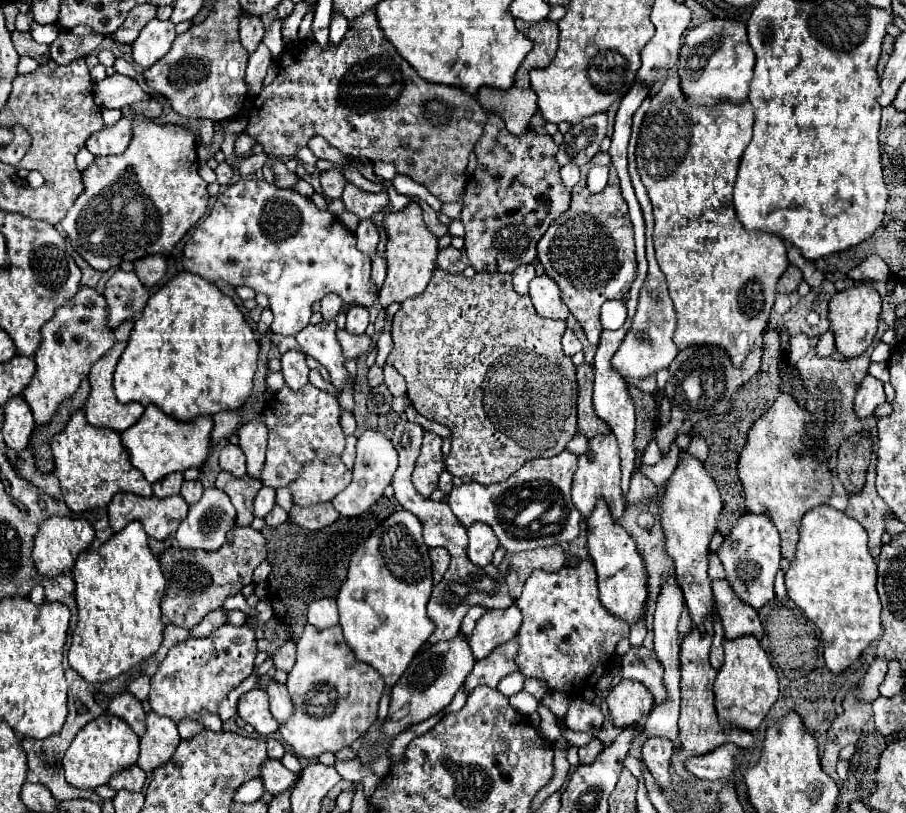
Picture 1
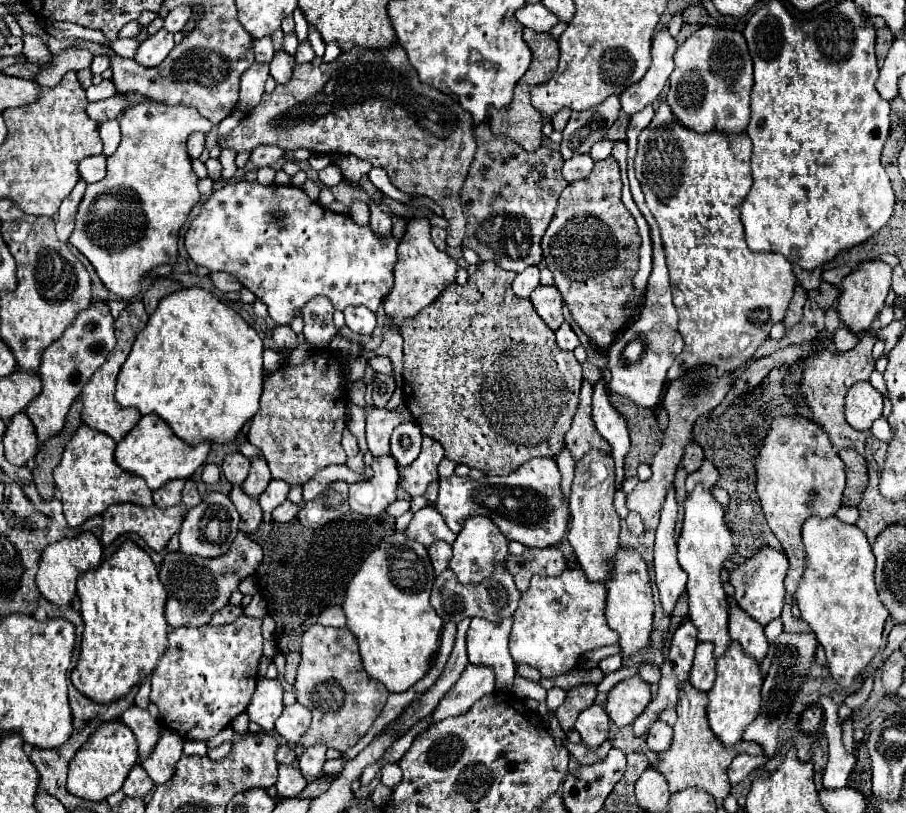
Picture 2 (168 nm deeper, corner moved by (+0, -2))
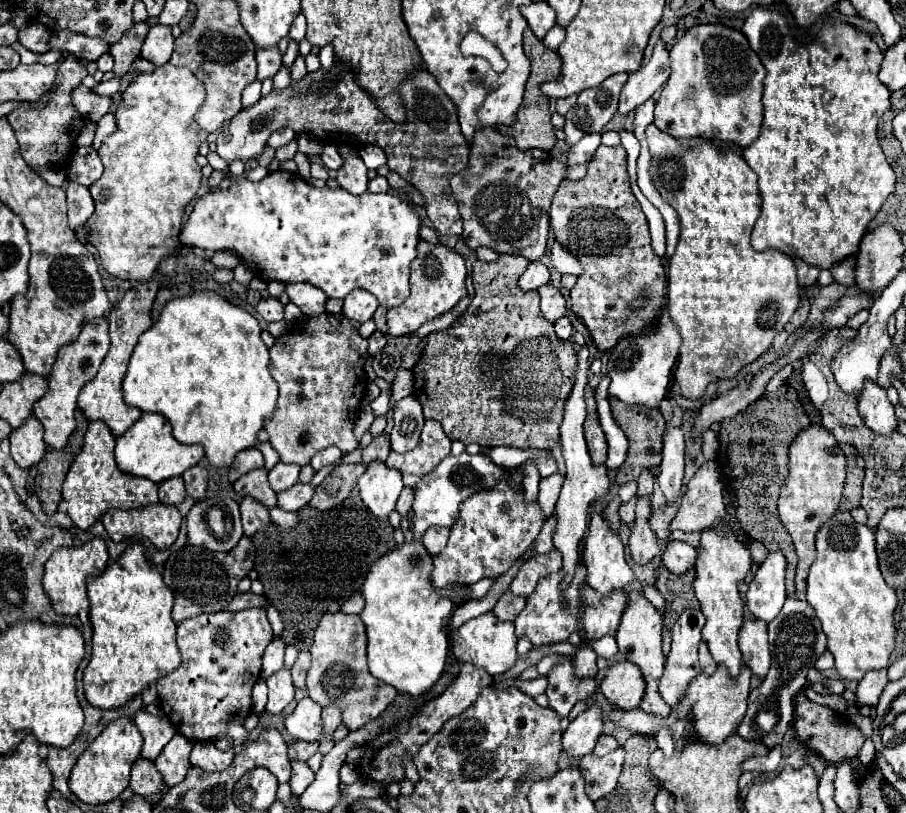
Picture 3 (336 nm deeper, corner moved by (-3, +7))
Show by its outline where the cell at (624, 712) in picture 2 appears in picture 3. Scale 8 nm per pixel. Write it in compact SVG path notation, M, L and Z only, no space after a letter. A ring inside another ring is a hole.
M628 660L614 662L602 684L600 684L602 694L610 700L620 710L632 710L640 706L640 700L644 696L644 678L642 672L636 664Z

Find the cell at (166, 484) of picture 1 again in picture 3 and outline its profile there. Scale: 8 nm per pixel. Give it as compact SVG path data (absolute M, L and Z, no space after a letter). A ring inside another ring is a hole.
M176 476L176 478L168 478L168 480L160 482L158 484L158 496L160 496L160 502L162 504L178 506L186 498L184 480L180 476Z

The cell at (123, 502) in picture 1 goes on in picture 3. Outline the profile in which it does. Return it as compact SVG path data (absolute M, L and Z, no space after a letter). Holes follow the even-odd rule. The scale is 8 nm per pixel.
M158 502L134 510L108 510L102 524L112 542L142 536L148 538L156 550L166 550L178 538L182 516L176 506Z

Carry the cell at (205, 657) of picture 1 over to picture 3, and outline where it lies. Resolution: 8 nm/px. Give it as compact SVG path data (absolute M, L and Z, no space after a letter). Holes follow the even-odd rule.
M266 608L200 614L180 622L182 664L156 682L160 708L176 732L190 742L214 742L226 736L232 746L244 744L248 740L244 720L252 714L252 686L260 678L262 654L272 638Z

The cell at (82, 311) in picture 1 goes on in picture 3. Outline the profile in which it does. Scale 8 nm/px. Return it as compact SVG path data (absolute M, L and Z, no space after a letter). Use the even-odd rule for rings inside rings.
M96 318L92 322L88 322L84 326L84 330L80 332L78 340L64 346L64 350L60 350L56 362L54 362L54 370L52 370L52 378L48 378L48 392L44 398L40 398L34 404L34 416L42 422L44 426L44 442L54 448L54 450L62 450L70 438L70 434L76 428L76 420L74 420L74 412L76 412L76 398L80 394L80 390L84 388L86 382L90 382L106 352L110 346L110 338L108 338L108 322L106 318Z

